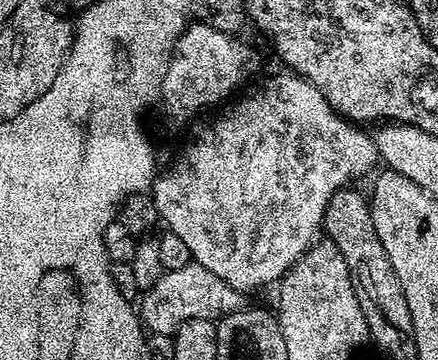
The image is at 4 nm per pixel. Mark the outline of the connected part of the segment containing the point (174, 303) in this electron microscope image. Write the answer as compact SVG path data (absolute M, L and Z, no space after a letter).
M195 262L182 266L182 270L164 272L154 282L151 289L143 293L138 304L138 315L143 327L149 333L157 332L163 336L172 336L182 322L190 318L206 318L219 321L222 316L238 312L242 307L242 293L234 290L222 278L214 278L210 270L206 270Z

